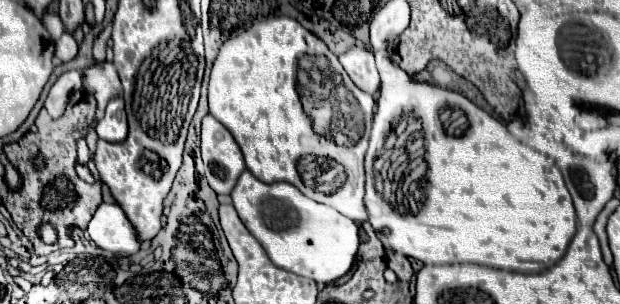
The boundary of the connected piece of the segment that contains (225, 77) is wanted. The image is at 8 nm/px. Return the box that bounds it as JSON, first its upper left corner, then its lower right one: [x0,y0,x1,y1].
[208,16,374,222]

